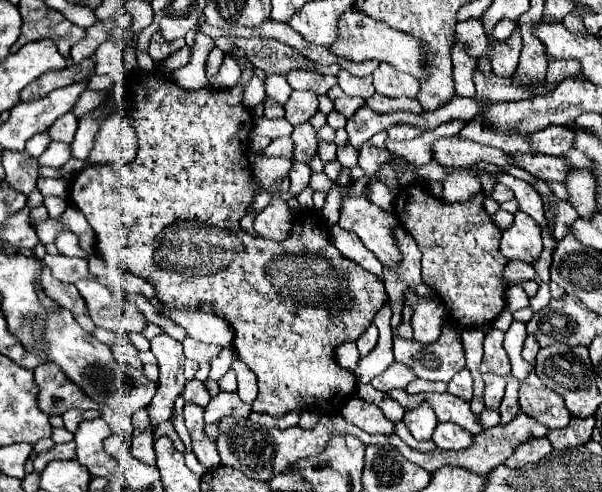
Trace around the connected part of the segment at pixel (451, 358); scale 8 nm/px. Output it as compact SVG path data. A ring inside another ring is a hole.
M444 326L434 344L418 344L416 340L394 338L396 362L408 366L422 380L448 382L464 368L464 350L460 334L454 326Z

